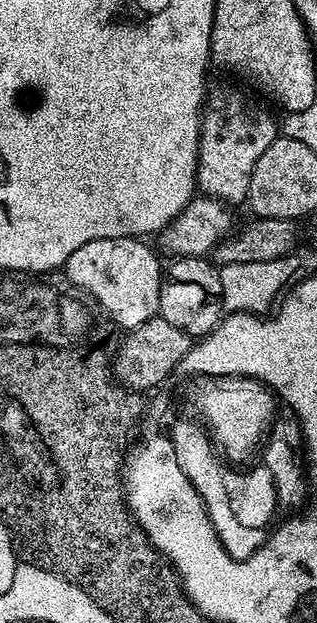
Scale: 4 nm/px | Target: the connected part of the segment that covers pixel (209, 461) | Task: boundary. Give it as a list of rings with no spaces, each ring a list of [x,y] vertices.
[[[202,434],[195,435],[195,439],[199,439],[199,443],[193,443],[191,439],[187,439],[185,443],[181,443],[177,447],[175,452],[177,465],[180,466],[181,473],[189,478],[190,483],[194,485],[202,497],[203,503],[206,504],[207,511],[214,523],[215,532],[226,552],[234,560],[247,560],[262,545],[267,536],[266,532],[262,529],[244,527],[244,525],[237,522],[229,506],[223,482],[223,467],[215,457],[216,450],[212,438]]]

